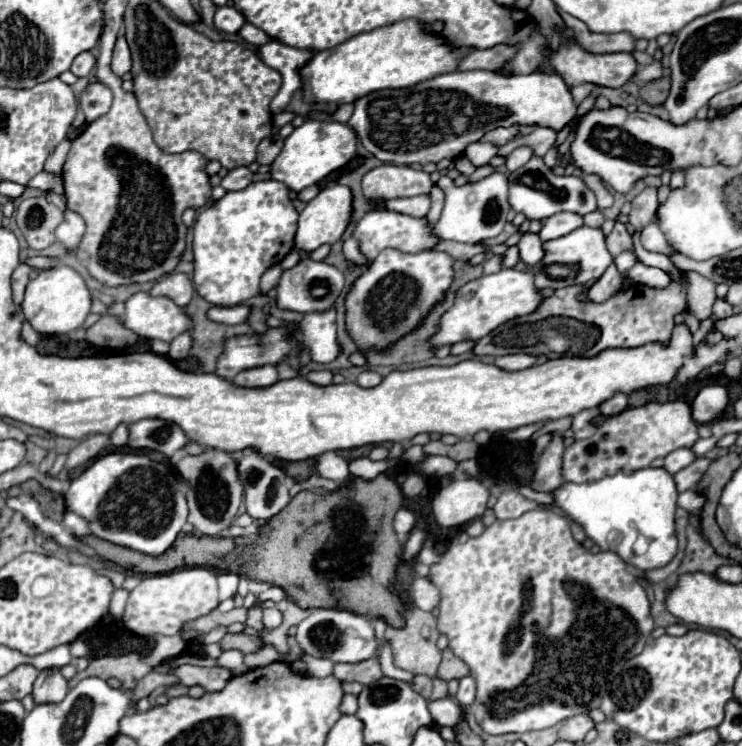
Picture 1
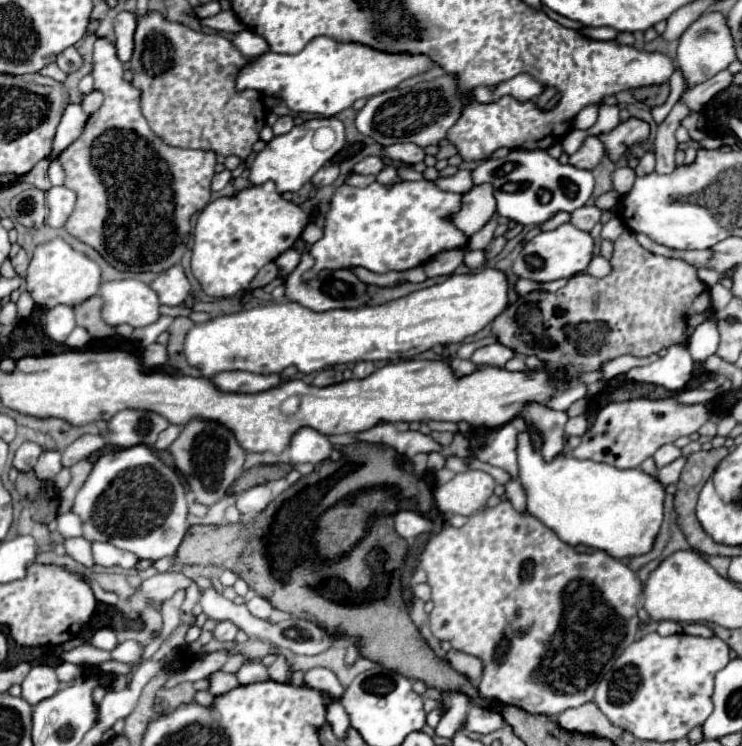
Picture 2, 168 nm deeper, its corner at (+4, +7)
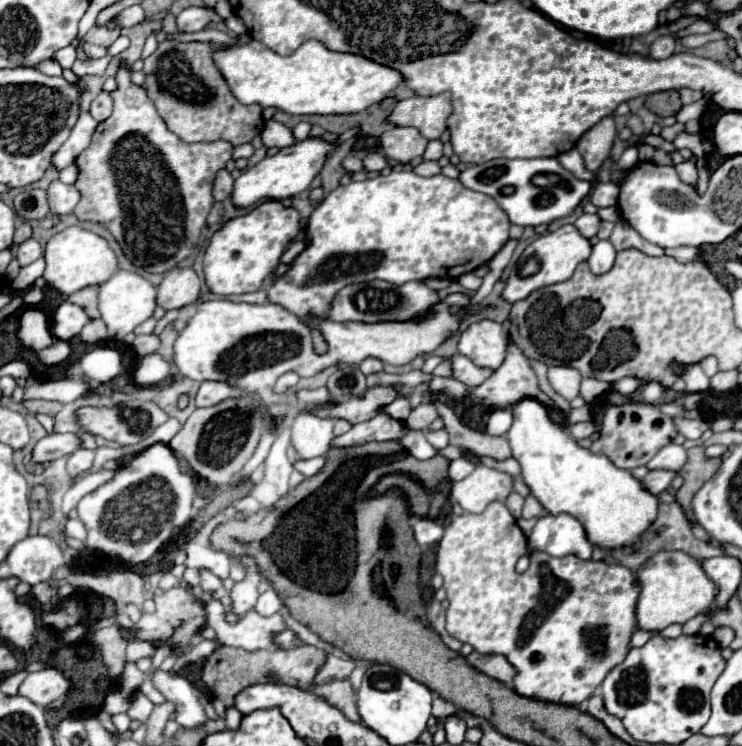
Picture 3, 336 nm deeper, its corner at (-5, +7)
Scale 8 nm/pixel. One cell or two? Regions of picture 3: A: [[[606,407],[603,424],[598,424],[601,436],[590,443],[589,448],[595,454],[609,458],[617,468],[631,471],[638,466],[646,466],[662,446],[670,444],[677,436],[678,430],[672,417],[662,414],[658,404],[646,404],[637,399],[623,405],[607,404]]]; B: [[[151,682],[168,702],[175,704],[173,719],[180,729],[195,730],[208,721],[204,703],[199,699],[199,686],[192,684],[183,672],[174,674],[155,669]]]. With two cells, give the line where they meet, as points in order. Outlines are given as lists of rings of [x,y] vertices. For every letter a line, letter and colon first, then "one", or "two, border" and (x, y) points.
A: one
B: one

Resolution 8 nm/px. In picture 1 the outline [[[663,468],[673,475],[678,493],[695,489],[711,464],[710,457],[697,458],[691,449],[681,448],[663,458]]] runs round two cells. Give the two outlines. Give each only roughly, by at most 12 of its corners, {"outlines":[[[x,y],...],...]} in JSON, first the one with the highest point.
{"outlines":[[[676,449],[663,458],[663,468],[674,473],[696,459],[691,449]],[[697,458],[674,473],[677,492],[695,489],[710,464]]]}

